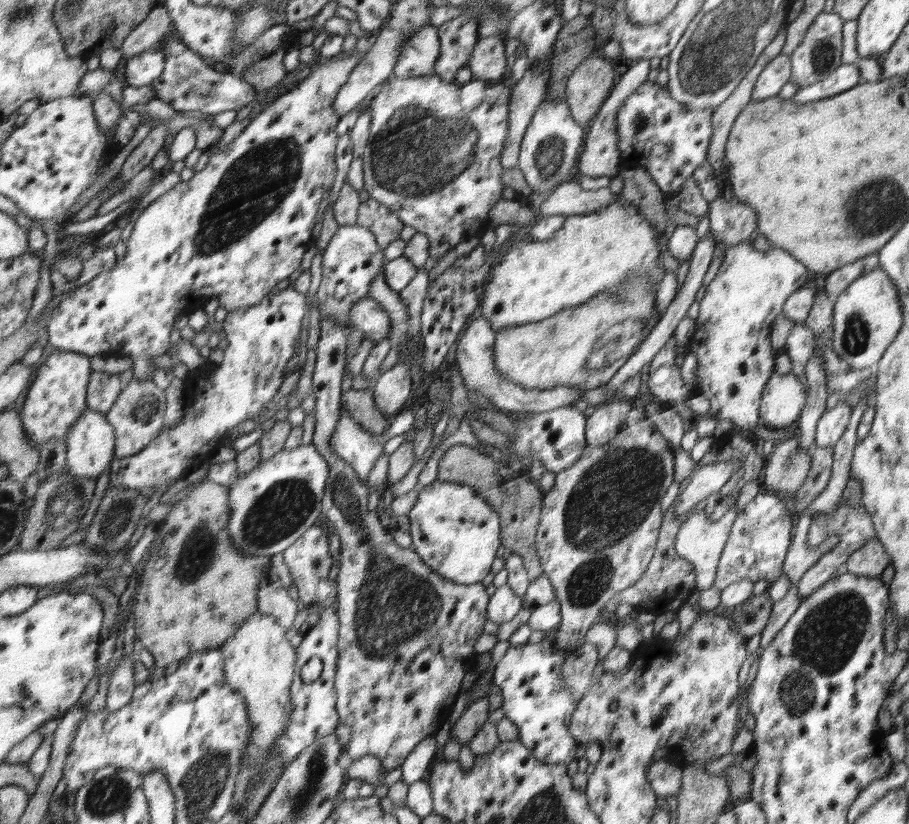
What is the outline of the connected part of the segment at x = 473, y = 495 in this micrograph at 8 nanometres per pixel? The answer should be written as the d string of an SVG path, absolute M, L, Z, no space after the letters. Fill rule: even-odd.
M435 480L422 488L408 516L412 546L423 556L424 564L437 573L440 579L446 578L458 585L476 584L484 580L496 558L496 550L501 545L500 517L471 485L455 484L451 481L445 484Z

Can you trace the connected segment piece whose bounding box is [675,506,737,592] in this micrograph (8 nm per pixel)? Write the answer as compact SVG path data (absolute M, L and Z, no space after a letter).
M733 506L720 520L710 522L707 519L707 511L691 512L683 525L677 529L675 538L675 551L680 557L688 559L693 564L695 574L695 589L698 592L713 588L717 574L717 564L721 557L721 552L725 547L729 537L731 526L737 515L736 507Z

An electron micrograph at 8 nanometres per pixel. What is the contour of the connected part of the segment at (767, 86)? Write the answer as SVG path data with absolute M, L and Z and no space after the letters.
M788 53L773 58L758 75L752 91L752 101L762 101L779 95L792 76L792 60Z

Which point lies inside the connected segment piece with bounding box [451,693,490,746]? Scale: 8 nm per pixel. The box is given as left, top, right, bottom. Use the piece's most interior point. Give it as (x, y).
(474, 717)

